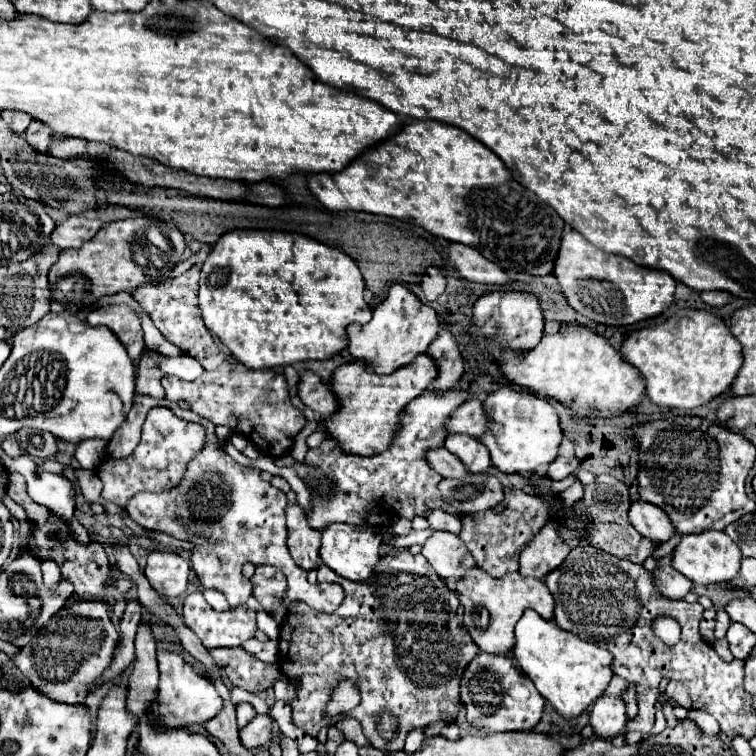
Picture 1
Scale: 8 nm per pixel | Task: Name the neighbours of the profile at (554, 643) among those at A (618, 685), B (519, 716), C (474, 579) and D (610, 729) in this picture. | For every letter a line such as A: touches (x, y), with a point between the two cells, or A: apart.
A: touches (607, 684)
B: touches (530, 680)
C: touches (519, 619)
D: touches (594, 701)

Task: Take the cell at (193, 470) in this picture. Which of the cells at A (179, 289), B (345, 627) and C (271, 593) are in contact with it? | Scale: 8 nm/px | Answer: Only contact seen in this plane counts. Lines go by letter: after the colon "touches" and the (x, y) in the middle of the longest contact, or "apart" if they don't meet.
A: touches (202, 417)
B: touches (319, 610)
C: touches (283, 575)

